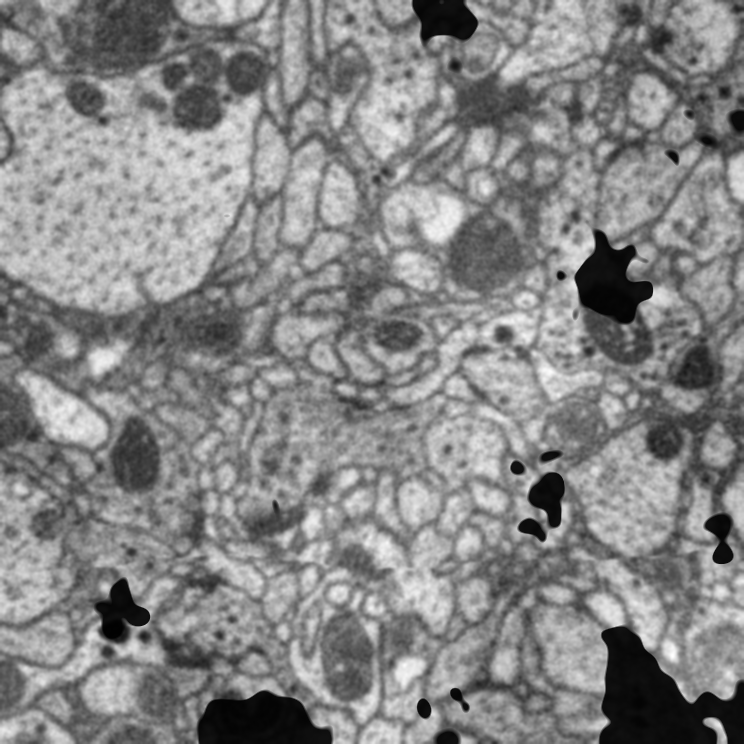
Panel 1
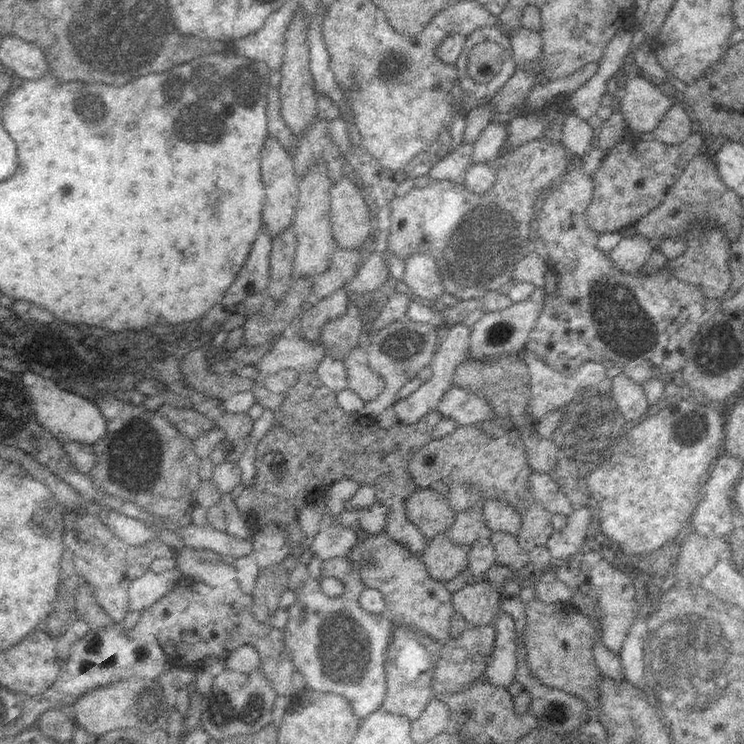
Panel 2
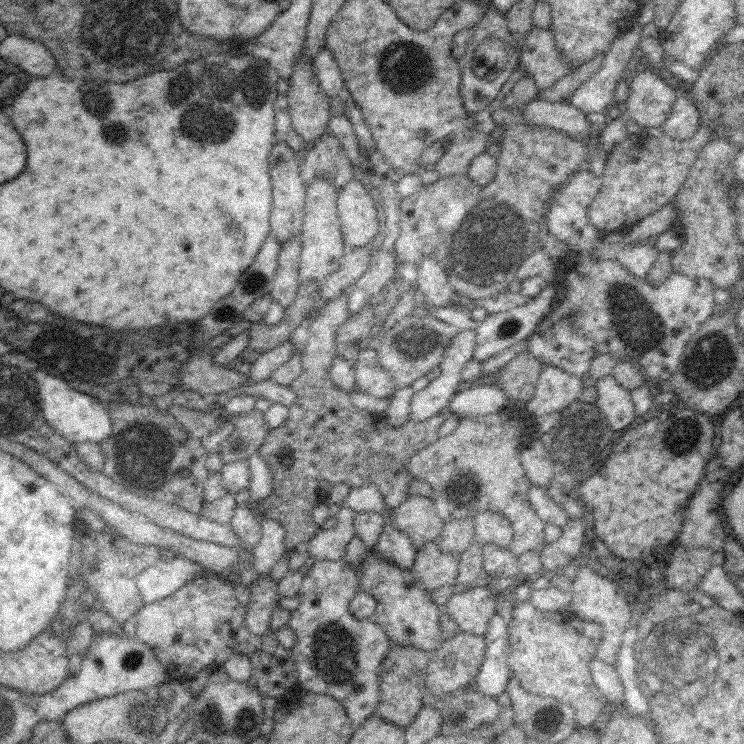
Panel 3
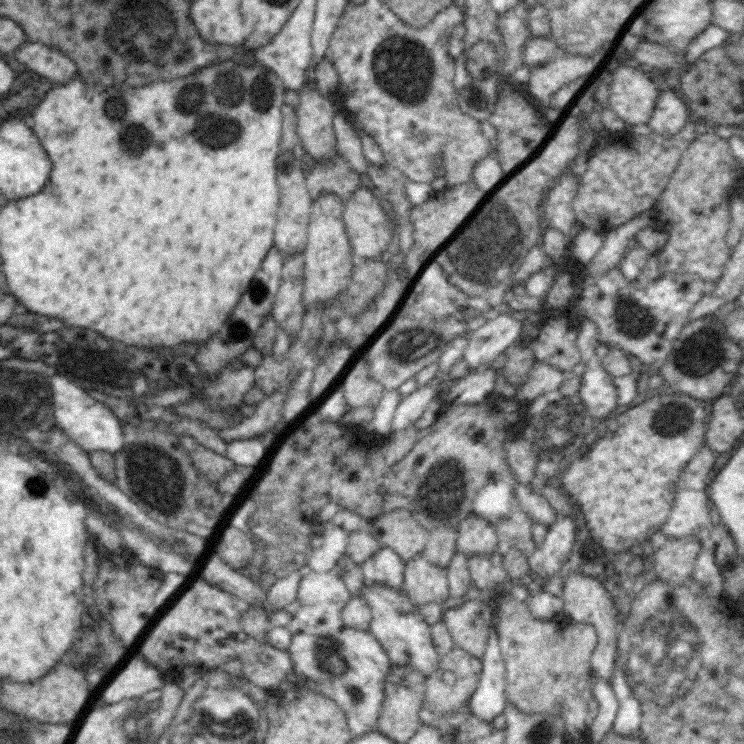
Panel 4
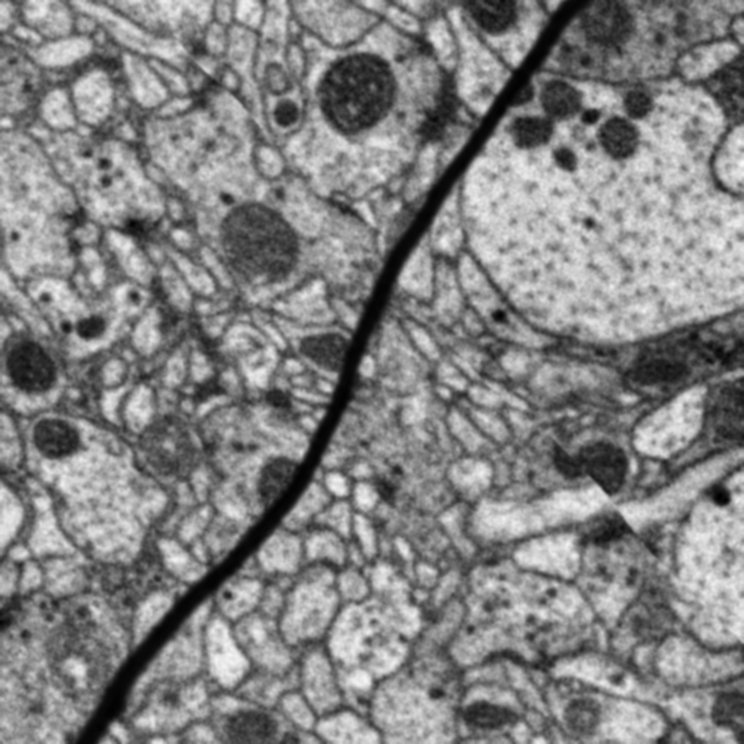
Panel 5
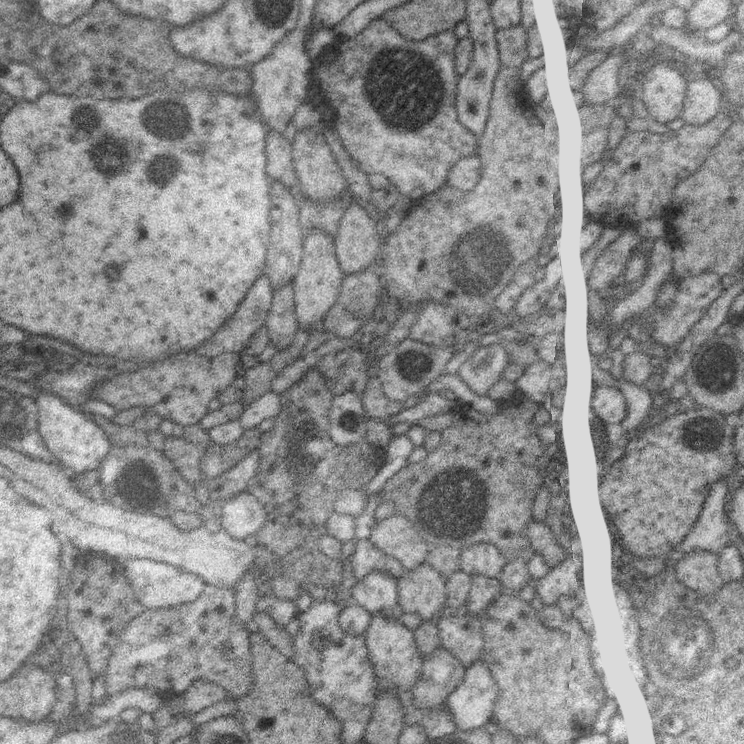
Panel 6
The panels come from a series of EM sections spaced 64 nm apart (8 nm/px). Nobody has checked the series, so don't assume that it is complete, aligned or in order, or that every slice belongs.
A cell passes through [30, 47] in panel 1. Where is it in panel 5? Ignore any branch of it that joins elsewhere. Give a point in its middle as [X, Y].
[697, 65]

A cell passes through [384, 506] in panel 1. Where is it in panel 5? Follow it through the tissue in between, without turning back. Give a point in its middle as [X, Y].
[321, 545]

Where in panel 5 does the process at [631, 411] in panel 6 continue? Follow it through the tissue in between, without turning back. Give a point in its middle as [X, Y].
[109, 400]

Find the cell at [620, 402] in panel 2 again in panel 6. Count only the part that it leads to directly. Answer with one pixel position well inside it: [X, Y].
[609, 407]

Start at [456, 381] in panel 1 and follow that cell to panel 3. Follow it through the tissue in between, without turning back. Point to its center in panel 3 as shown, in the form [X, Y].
[480, 401]

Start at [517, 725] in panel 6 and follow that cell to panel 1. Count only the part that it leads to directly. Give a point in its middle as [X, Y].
[580, 658]

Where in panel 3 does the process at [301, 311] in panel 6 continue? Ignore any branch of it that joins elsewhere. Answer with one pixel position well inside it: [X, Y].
[323, 252]

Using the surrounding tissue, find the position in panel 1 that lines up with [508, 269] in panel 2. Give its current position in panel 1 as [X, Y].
[511, 281]

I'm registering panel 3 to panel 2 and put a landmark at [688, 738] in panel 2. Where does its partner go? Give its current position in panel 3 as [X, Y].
[680, 743]

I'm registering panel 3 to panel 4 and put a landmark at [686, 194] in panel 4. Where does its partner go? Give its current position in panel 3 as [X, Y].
[699, 196]

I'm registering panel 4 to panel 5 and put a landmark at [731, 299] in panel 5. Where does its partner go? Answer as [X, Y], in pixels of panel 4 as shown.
[35, 303]

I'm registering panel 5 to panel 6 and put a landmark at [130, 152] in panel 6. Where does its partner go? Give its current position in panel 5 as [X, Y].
[597, 140]

